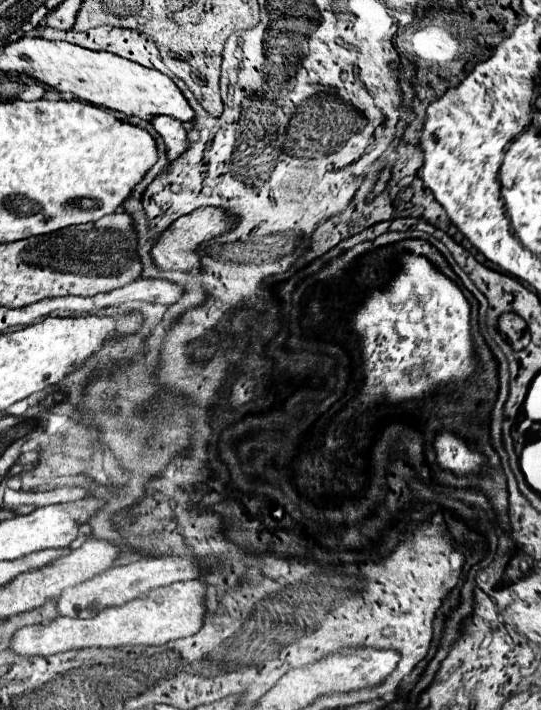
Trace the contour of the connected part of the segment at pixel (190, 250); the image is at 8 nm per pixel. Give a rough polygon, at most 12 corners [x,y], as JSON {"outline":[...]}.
{"outline":[[219,207],[183,215],[159,235],[153,263],[197,271],[195,249],[231,219]]}

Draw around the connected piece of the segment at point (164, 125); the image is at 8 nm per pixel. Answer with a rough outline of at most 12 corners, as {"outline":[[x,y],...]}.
{"outline":[[157,115],[151,125],[167,145],[169,161],[187,149],[185,129],[177,119]]}

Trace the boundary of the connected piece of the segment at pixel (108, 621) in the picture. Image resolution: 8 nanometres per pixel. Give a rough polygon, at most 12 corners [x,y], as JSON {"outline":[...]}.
{"outline":[[171,583],[91,619],[21,627],[9,651],[165,645],[203,625],[203,583]]}

